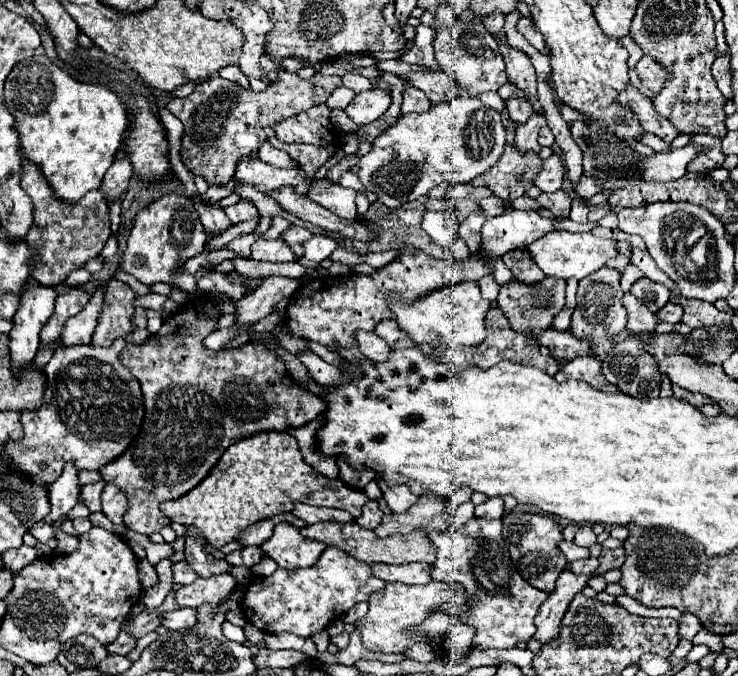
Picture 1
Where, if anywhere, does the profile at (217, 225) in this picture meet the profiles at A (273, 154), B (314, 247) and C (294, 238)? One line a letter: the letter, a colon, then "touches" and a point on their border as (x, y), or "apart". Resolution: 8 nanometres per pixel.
A: apart
B: apart
C: apart

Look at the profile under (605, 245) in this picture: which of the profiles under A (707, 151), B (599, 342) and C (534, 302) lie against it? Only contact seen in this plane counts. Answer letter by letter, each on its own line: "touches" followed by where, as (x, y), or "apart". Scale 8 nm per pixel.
A: apart
B: touches (592, 273)
C: touches (556, 277)

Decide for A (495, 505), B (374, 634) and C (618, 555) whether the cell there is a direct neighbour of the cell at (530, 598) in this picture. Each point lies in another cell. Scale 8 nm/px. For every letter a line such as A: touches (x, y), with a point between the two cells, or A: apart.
A: touches (487, 517)
B: touches (454, 583)
C: apart

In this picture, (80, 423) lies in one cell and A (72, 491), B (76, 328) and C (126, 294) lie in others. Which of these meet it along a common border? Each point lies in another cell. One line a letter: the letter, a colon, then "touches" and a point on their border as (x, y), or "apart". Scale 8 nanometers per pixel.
A: touches (62, 470)
B: touches (75, 345)
C: touches (106, 346)

